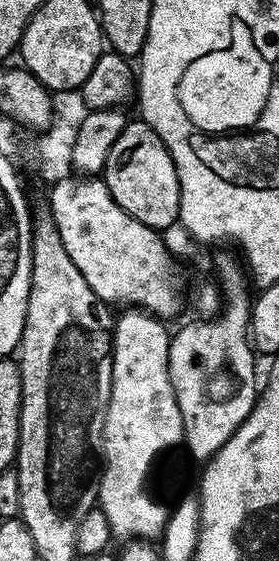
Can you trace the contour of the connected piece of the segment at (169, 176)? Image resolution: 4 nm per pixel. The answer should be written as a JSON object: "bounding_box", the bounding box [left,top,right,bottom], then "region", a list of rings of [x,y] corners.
{"bounding_box":[103,119,179,231],"region":[[[133,119],[123,127],[107,155],[103,180],[111,199],[115,199],[131,219],[139,219],[139,223],[158,231],[178,224],[179,175],[163,139],[155,135],[147,122]]]}

